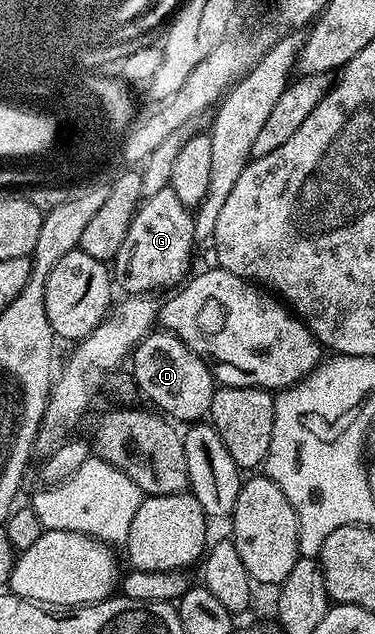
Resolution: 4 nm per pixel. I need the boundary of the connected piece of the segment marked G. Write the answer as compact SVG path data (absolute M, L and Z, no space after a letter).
M171 186L146 196L136 208L129 233L125 233L125 241L121 241L113 260L113 279L118 290L120 287L127 295L146 295L178 288L192 270L195 246L192 210L181 205Z

